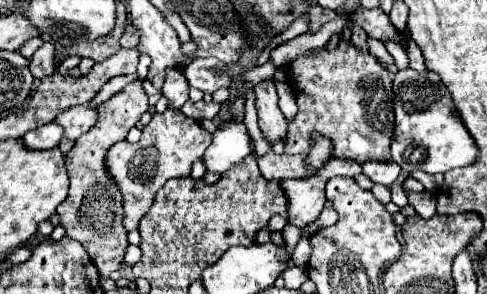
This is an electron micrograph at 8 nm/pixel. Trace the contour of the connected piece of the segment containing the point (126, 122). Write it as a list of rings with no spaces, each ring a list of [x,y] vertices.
[[[137,78],[97,108],[97,122],[91,126],[87,134],[75,140],[75,146],[65,156],[65,168],[69,172],[71,184],[69,184],[69,196],[59,204],[57,214],[61,216],[61,224],[67,230],[67,236],[83,244],[101,276],[109,276],[113,270],[119,270],[125,248],[129,246],[127,232],[121,226],[123,196],[119,196],[119,190],[107,178],[103,160],[107,148],[123,140],[129,128],[135,126],[141,114],[147,110],[149,110],[149,98],[143,90],[143,80]]]

